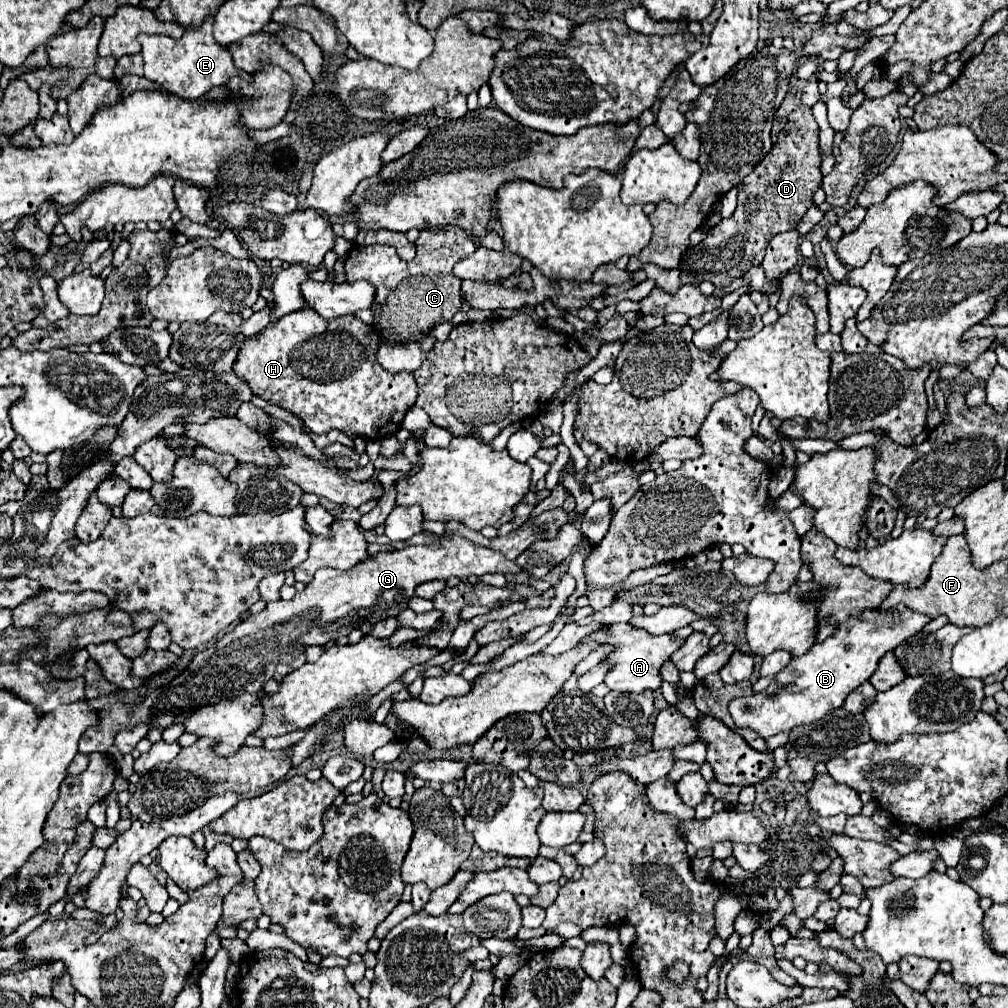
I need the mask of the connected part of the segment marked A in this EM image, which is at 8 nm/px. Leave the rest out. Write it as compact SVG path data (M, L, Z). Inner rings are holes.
M616 623L610 625L608 631L598 631L586 637L586 641L598 641L600 645L612 643L618 649L608 657L608 661L614 663L614 669L606 675L604 683L608 685L610 691L620 691L620 693L642 693L644 689L660 689L662 687L662 675L660 667L662 663L670 661L670 655L678 651L684 645L684 639L674 637L674 635L650 635L648 631L634 627L630 623Z

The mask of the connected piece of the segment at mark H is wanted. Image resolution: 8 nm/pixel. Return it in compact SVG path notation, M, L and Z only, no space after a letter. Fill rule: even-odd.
M304 307L284 315L278 319L278 323L268 325L260 337L246 339L238 353L234 371L246 379L254 395L260 395L274 405L294 413L312 433L328 433L330 429L340 429L350 437L384 439L402 427L406 411L416 403L418 387L412 373L386 371L376 359L378 347L380 335L354 315L322 319L314 309Z

